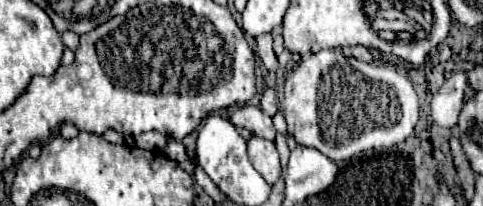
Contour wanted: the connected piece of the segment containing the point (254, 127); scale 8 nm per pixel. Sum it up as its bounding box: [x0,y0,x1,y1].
[229,106,275,140]

